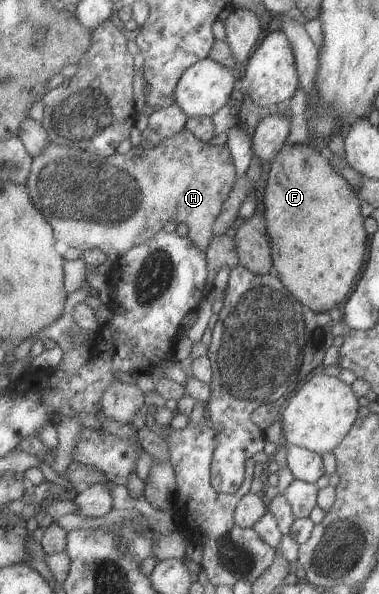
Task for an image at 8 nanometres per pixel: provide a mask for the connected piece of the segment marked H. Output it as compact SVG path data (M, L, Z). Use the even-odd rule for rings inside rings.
M183 128L179 133L163 138L155 148L133 146L125 154L115 152L106 158L48 141L40 154L32 157L25 189L34 206L53 228L55 240L63 241L80 252L97 247L114 264L126 251L161 230L170 219L185 223L188 238L204 252L211 239L215 216L221 211L222 203L227 199L233 184L233 160L227 146L214 146L199 141Z

